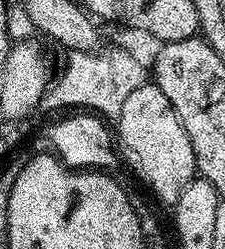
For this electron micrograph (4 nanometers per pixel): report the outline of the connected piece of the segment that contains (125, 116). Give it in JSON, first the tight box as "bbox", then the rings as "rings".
{"bbox":[115,81,198,204],"rings":[[[146,81],[123,101],[123,109],[115,116],[115,143],[120,158],[149,186],[149,191],[161,203],[176,204],[187,185],[198,174],[195,149],[187,137],[187,129],[179,121],[171,101],[163,97],[156,82]]]}

